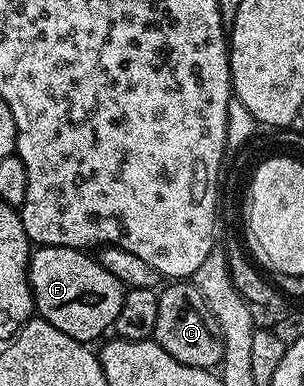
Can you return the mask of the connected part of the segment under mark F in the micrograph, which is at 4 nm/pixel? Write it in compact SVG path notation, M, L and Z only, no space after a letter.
M37 246L32 249L29 288L33 291L36 315L51 322L55 330L63 330L63 334L82 342L100 341L106 335L104 332L116 325L127 291L119 278L115 278L115 274L111 274L111 270L103 267L88 251L63 246Z

